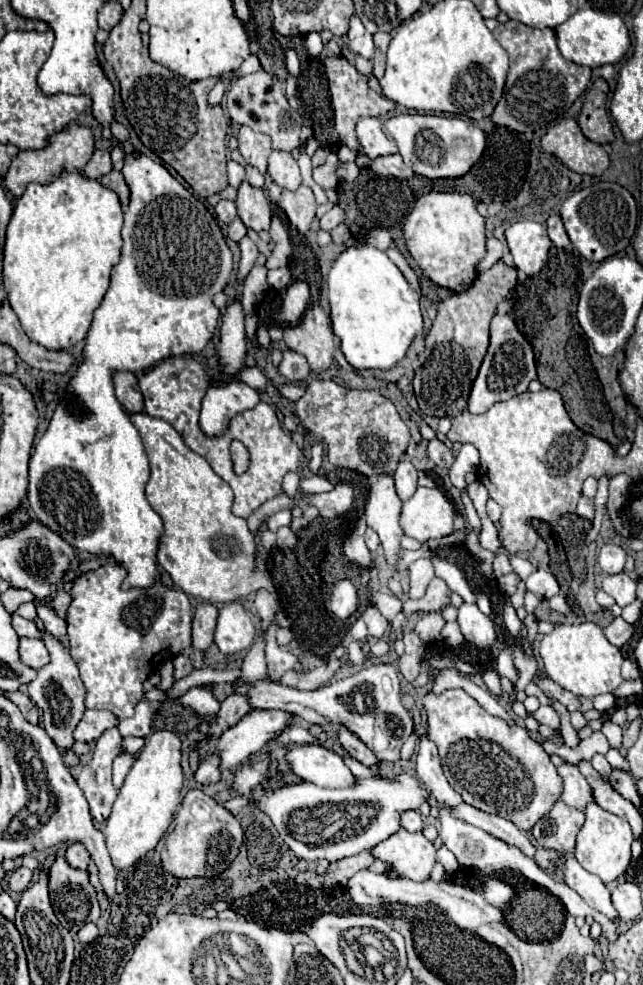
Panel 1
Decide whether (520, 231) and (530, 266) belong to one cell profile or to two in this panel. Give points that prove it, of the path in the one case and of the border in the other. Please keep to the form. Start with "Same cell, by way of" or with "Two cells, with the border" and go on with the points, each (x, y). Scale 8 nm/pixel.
Same cell, by way of (531, 251)

